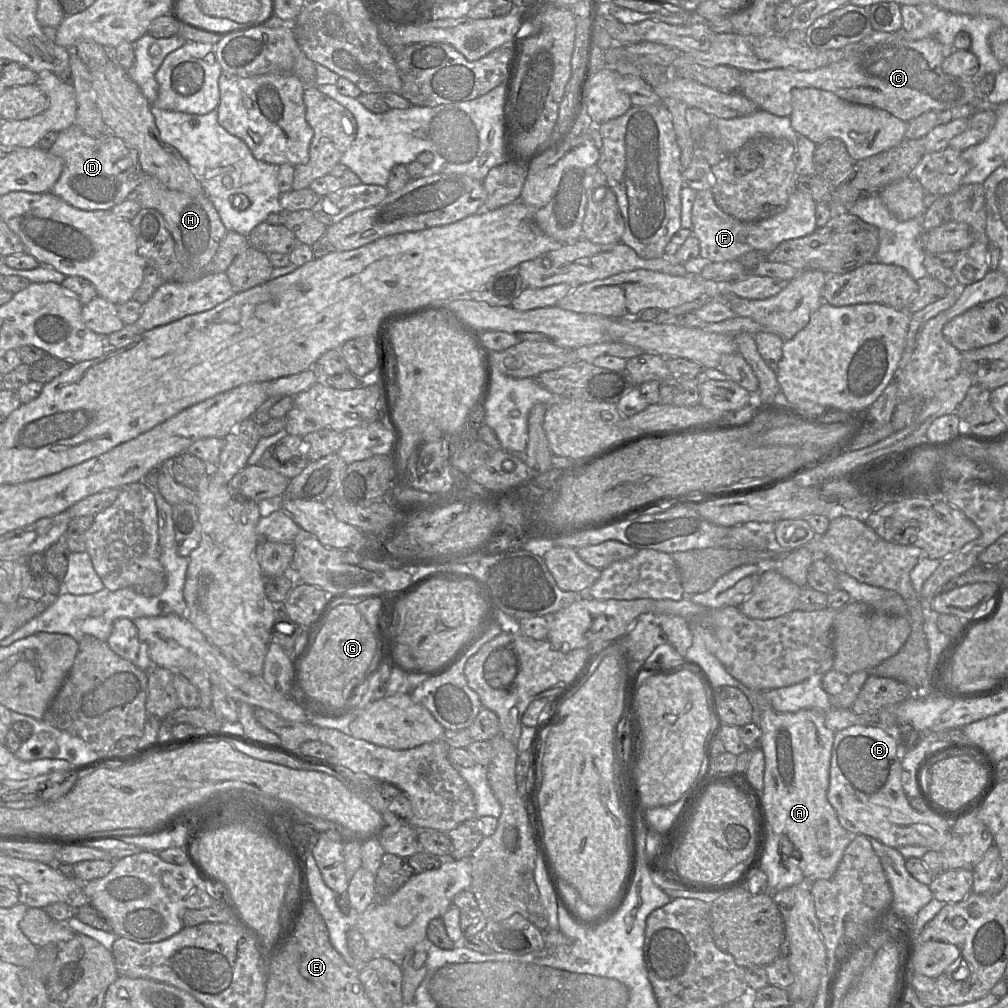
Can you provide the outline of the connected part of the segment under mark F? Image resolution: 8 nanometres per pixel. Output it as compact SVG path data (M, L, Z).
M711 189L701 190L696 193L692 208L692 234L699 240L700 256L710 262L738 260L753 250L761 251L765 258L781 242L809 235L817 228L816 205L808 194L795 189L782 212L766 219L744 222L723 212L716 204Z

